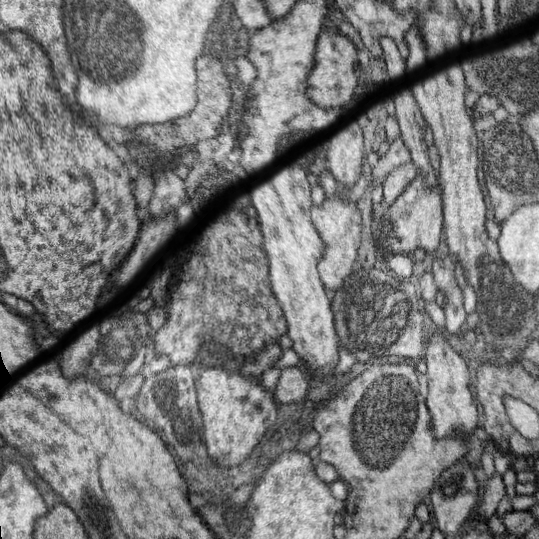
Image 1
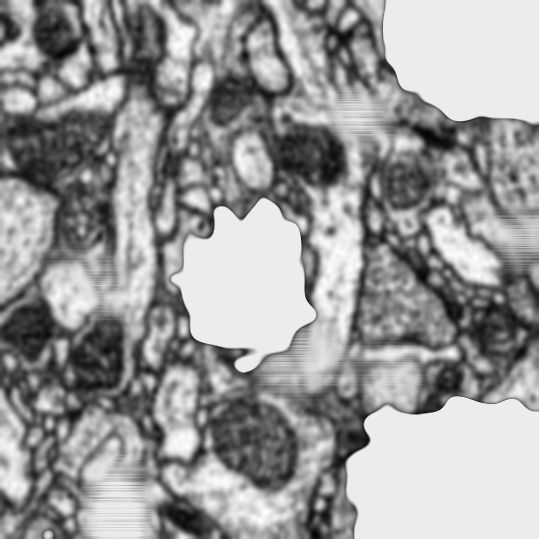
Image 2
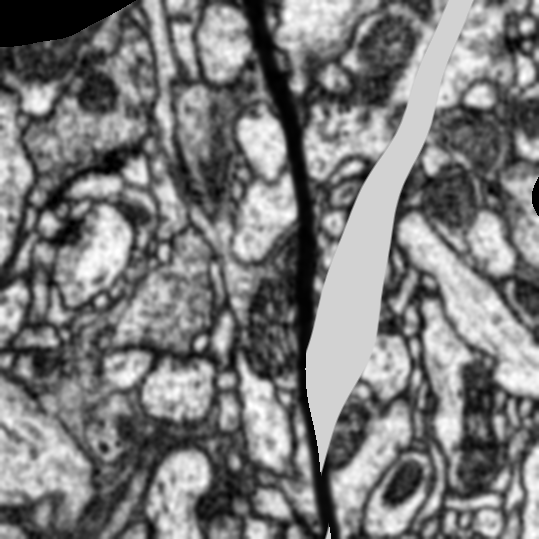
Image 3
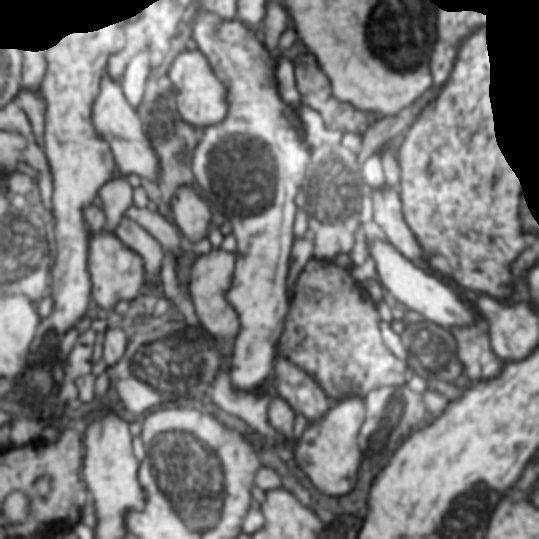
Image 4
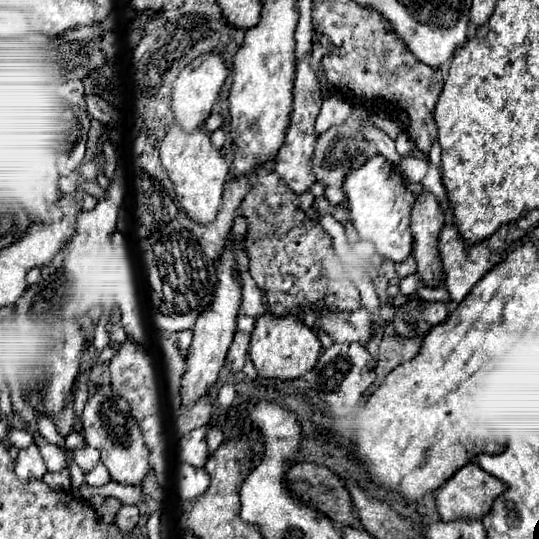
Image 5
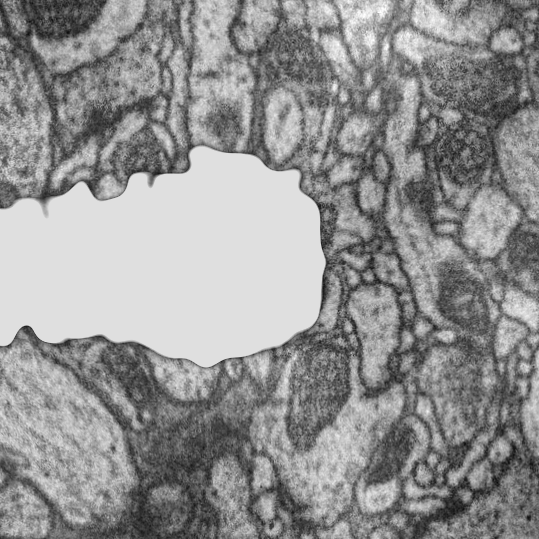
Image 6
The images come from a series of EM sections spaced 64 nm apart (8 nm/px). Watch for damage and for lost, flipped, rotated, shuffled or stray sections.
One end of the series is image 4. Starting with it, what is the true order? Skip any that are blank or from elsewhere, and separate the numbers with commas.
4, 1, 2, 6, 5, 3

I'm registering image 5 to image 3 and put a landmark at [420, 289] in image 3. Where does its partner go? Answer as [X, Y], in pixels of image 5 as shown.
[102, 209]

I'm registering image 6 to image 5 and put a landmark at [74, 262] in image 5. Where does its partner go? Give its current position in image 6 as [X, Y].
[452, 283]

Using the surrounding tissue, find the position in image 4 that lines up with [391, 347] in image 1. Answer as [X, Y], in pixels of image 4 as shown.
[164, 397]

